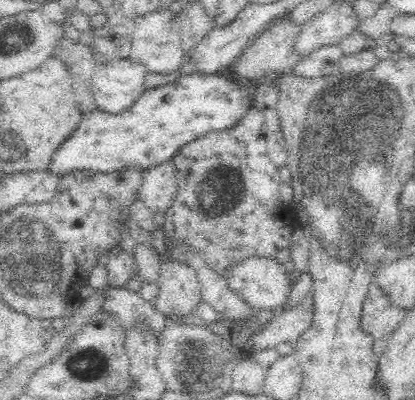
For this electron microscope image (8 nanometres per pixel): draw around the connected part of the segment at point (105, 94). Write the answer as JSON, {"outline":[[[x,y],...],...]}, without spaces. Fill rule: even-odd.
{"outline":[[[128,58],[97,65],[91,91],[99,109],[113,115],[129,110],[135,100],[145,93],[147,72],[143,63]]]}

